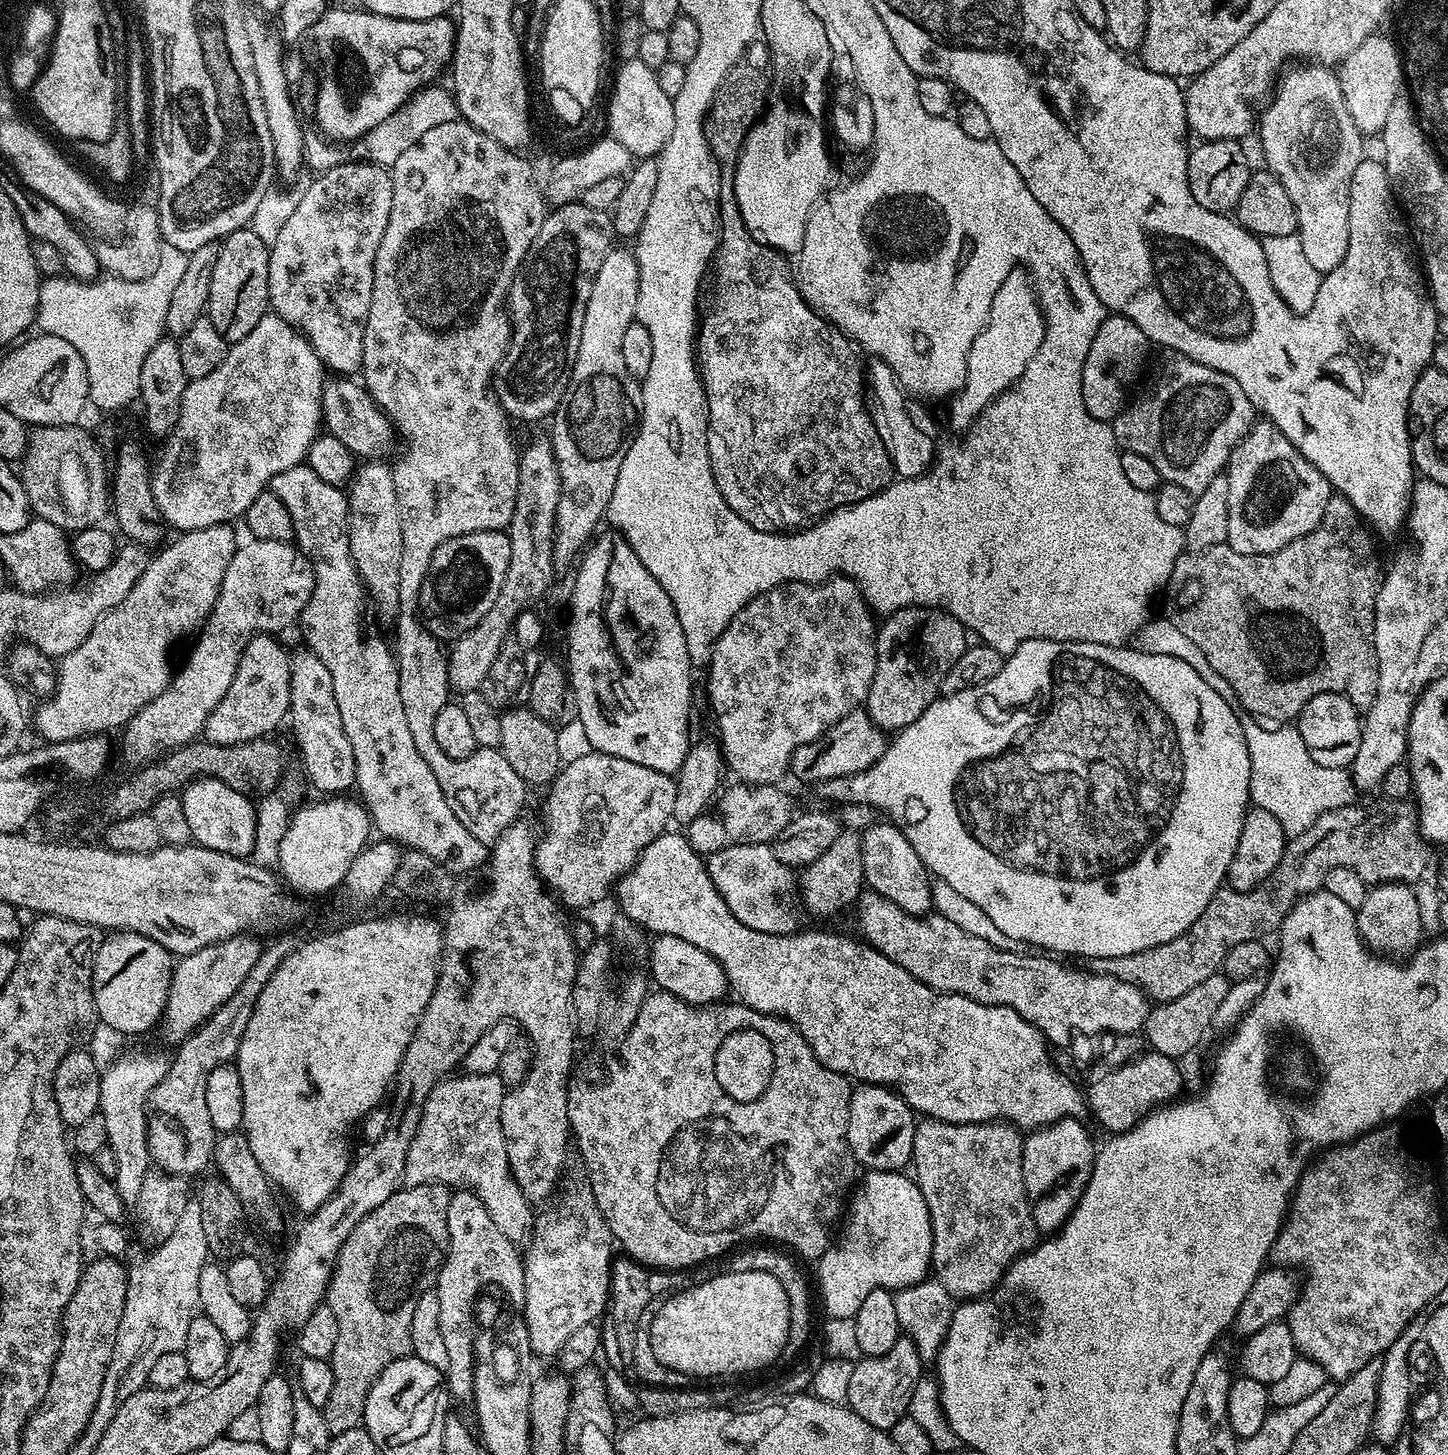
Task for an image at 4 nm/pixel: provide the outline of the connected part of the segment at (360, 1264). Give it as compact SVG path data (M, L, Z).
M443 1184L401 1187L390 1198L386 1198L382 1206L370 1210L370 1214L366 1214L366 1218L362 1218L362 1222L350 1230L350 1236L338 1250L326 1297L330 1310L334 1310L334 1318L338 1318L338 1342L330 1361L334 1370L334 1387L330 1389L330 1398L322 1409L326 1426L333 1434L363 1425L366 1398L378 1374L382 1374L390 1362L412 1352L410 1326L414 1318L414 1306L418 1306L420 1295L429 1291L436 1273L444 1263L448 1242L446 1214L449 1195L449 1189Z

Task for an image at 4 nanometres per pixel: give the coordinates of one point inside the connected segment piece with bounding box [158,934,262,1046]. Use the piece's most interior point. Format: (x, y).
(201, 981)

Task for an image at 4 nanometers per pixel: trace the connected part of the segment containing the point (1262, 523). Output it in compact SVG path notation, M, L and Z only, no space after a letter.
M1260 418L1238 442L1238 446L1228 459L1226 475L1229 480L1229 534L1227 543L1238 554L1261 556L1274 550L1282 550L1294 538L1302 538L1302 534L1310 534L1322 522L1322 514L1326 514L1326 506L1334 494L1331 482L1316 469L1307 458L1300 453L1274 426L1271 420Z

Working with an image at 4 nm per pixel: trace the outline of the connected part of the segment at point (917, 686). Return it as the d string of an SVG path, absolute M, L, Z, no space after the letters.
M900 608L885 620L876 633L876 669L866 711L885 733L895 734L938 699L946 674L969 648L970 636L962 621L941 608Z

